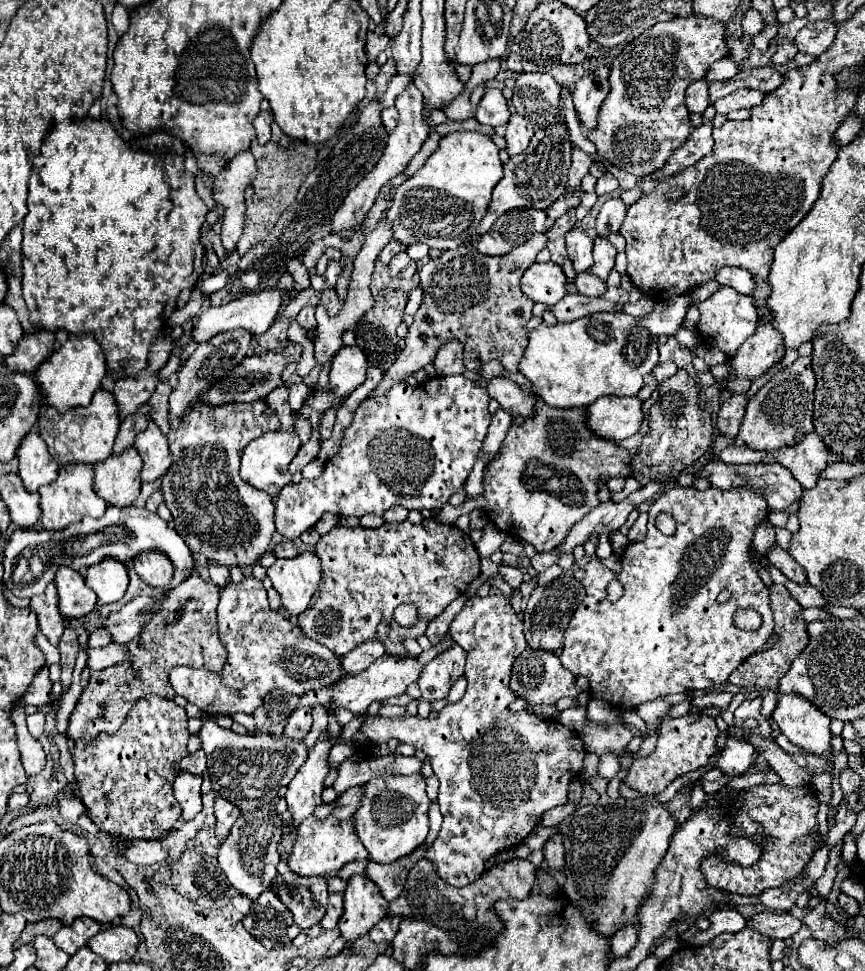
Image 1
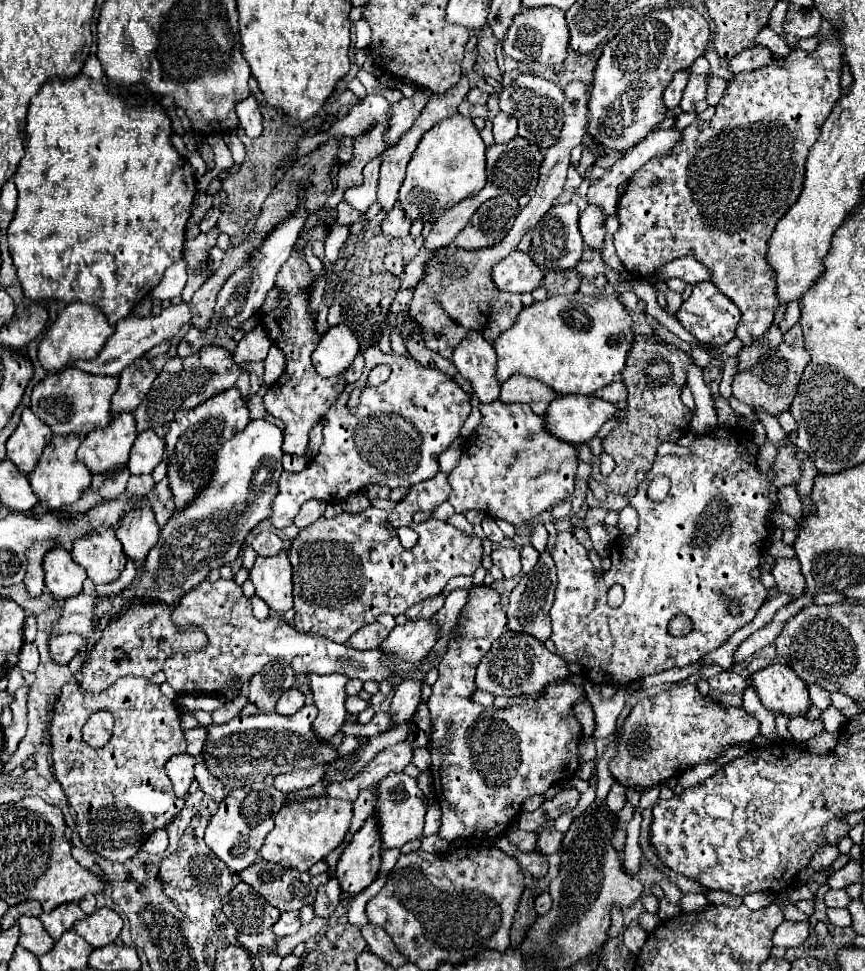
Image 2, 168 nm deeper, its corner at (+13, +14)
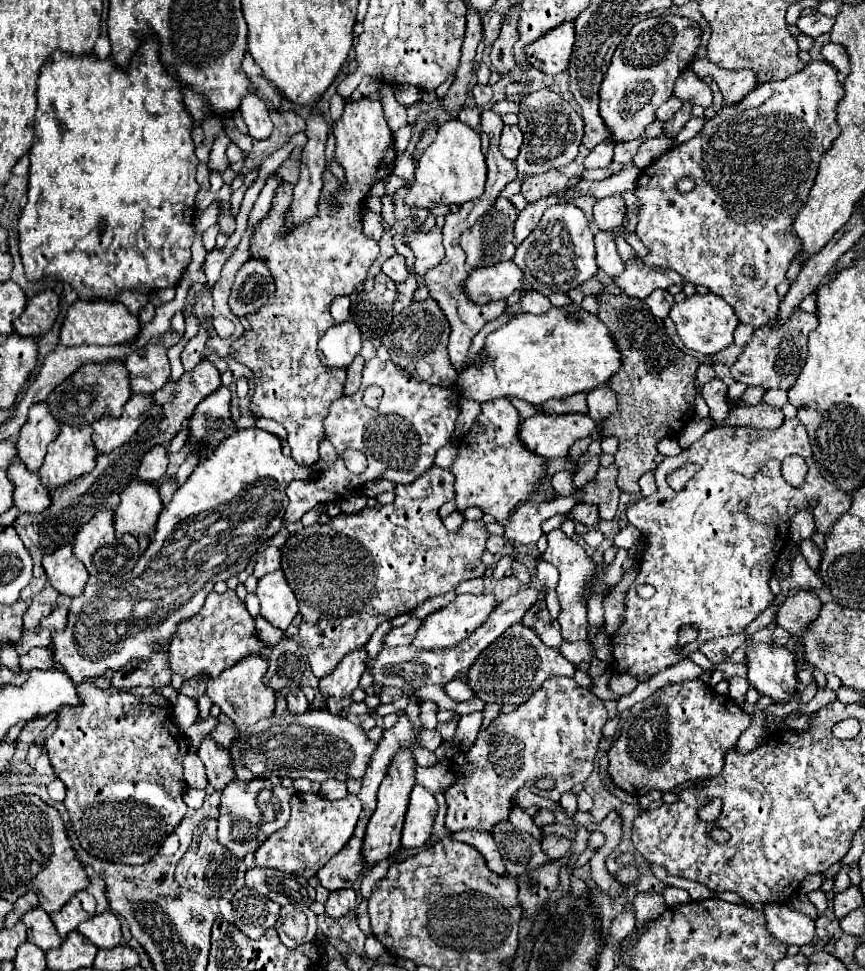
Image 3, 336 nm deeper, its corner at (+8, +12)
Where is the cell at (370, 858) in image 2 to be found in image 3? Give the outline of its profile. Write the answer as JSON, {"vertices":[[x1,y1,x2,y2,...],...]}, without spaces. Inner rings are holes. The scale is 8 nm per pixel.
{"vertices":[[402,748,398,754,392,756,392,762,388,766,388,772,378,788,378,808,372,814,372,820,368,822,368,832,364,838,364,860,366,864,374,866,380,860,390,858,398,848,400,848,400,832,402,832,402,824,404,824,404,816,408,810,408,798,410,792,416,784,416,760,410,748]]}

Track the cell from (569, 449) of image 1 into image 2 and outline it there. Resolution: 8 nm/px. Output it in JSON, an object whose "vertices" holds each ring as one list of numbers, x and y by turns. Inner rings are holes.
{"vertices":[[495,400,491,404,481,404,479,410,483,414,483,422,477,426,471,440,463,448,457,468,449,474,449,504,455,508,455,512,479,510,485,516,501,518,513,526,531,528,531,520,535,516,573,496,579,464,577,448,553,436,545,426,545,416,533,414,527,404,503,404,501,400]]}

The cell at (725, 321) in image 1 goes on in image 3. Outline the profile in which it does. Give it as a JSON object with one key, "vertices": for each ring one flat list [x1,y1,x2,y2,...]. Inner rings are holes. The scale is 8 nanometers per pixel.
{"vertices":[[694,294,686,298,680,304,674,304,670,310,670,318,674,320,678,328,680,340,686,344,686,348,698,352,698,354,718,354,720,350,728,348,734,342,734,330,738,326,738,316,732,312,732,308,720,300,716,294]]}

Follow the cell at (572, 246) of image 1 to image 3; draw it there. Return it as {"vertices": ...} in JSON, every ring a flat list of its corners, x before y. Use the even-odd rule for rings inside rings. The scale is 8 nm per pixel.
{"vertices":[[554,204,544,212,540,224,524,244,516,248,512,262,522,270,530,290,550,296,554,292,568,294,570,288,578,288,590,280,598,272,594,256,594,234,584,212,574,204]]}

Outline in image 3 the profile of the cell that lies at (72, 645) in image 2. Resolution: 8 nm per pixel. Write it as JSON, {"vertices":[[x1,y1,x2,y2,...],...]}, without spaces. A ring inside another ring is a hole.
{"vertices":[[32,648,32,652,20,656,20,670,50,670,52,668,52,648]]}

